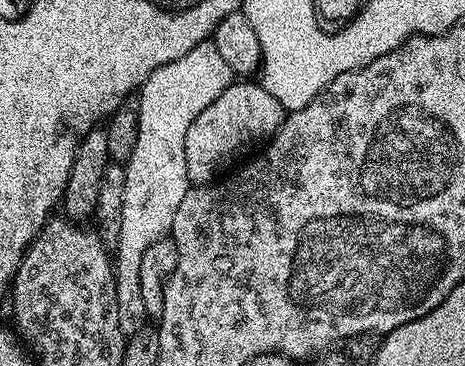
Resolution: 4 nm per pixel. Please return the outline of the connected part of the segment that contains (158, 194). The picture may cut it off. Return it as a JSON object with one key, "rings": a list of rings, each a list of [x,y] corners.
{"rings":[[[212,40],[202,41],[197,47],[183,55],[173,63],[159,67],[150,73],[149,79],[139,90],[139,121],[137,145],[133,155],[126,162],[125,199],[121,203],[121,231],[113,249],[113,268],[115,270],[115,298],[119,304],[119,321],[124,330],[135,331],[147,317],[145,303],[141,299],[141,259],[145,251],[157,243],[157,239],[168,236],[173,227],[173,215],[177,215],[177,207],[181,207],[181,199],[191,188],[188,179],[188,164],[185,161],[185,136],[193,119],[209,104],[213,103],[221,91],[228,88],[233,81],[231,68],[225,59],[218,54]]]}

